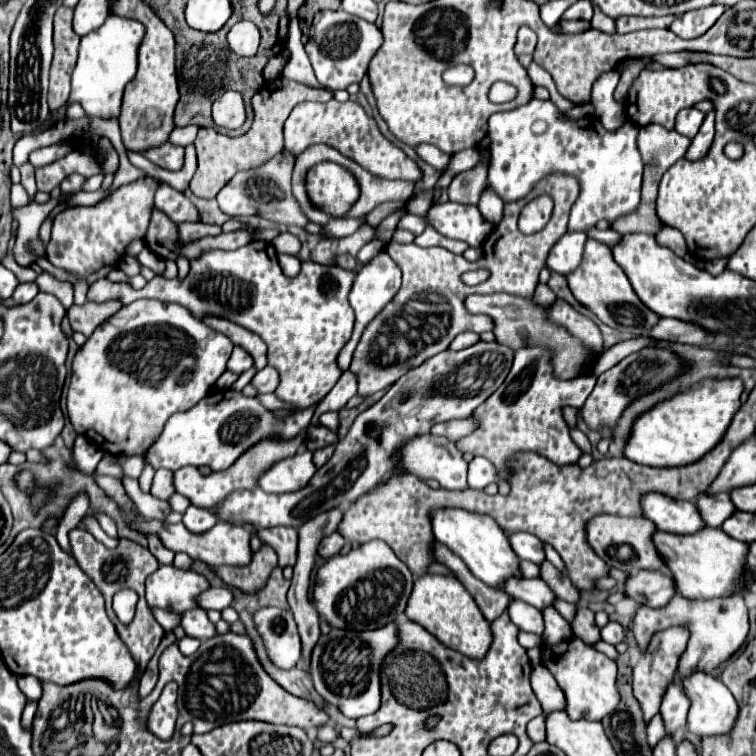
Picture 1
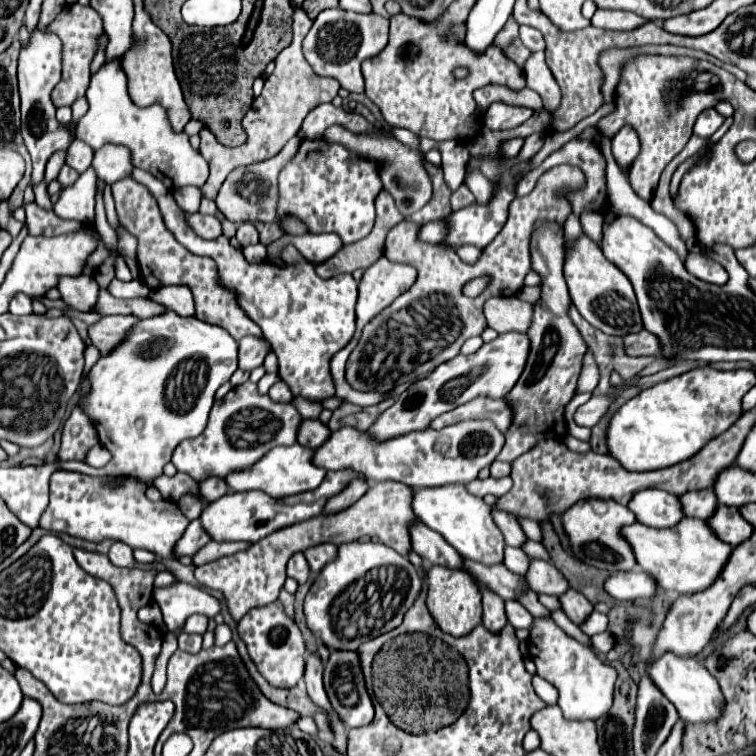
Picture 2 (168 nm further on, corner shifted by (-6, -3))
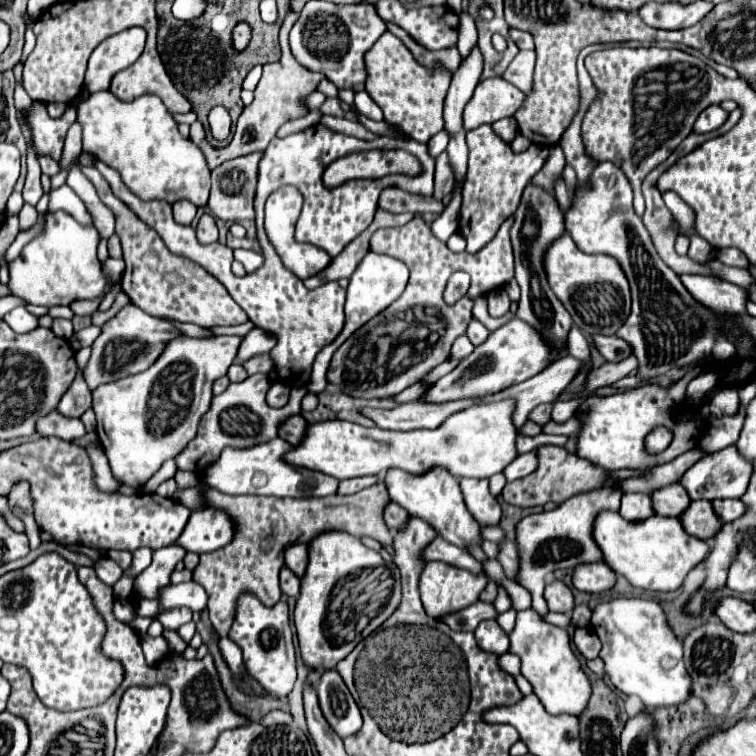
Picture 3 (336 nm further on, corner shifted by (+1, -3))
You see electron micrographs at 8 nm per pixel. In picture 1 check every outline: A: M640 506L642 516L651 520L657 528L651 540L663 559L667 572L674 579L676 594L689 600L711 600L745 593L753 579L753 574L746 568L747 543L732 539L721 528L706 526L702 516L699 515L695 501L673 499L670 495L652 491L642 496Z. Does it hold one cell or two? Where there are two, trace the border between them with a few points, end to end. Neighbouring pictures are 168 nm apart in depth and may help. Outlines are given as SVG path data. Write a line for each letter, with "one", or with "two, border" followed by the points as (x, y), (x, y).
A: two, border (705, 525), (693, 533), (686, 534), (657, 530)

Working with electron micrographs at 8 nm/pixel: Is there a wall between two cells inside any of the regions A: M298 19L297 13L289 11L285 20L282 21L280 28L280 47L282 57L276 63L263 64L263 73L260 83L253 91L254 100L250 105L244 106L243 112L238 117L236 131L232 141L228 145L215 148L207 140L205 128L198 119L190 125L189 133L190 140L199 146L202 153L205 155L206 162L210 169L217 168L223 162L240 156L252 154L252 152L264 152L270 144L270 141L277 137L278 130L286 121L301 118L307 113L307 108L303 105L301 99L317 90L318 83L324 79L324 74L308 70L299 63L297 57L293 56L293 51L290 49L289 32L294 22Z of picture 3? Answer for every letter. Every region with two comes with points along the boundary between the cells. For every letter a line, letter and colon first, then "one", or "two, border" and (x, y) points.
A: one

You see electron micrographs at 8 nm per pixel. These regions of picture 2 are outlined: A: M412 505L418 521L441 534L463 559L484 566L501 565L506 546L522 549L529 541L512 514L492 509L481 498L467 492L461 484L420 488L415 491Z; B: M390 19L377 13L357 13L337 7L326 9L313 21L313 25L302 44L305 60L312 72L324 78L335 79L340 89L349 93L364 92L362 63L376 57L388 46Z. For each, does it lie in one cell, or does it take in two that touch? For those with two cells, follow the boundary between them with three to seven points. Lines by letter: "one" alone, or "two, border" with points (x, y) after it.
A: two, border (492, 509), (492, 520), (502, 534), (506, 545)
B: one

